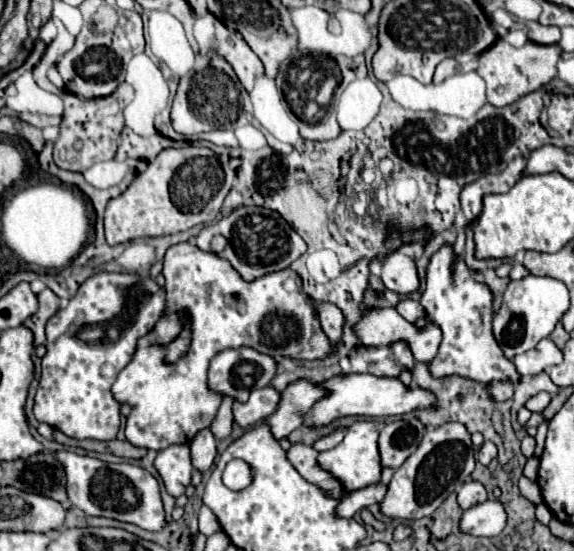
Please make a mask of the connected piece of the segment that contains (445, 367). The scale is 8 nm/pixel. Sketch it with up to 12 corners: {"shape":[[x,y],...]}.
{"shape":[[451,244],[419,298],[441,328],[435,378],[517,382],[493,332],[493,292]]}

